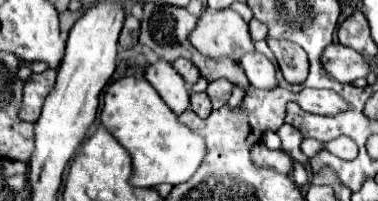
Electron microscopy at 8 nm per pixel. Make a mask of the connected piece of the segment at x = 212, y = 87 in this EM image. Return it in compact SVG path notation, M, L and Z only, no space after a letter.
M222 78L222 80L214 80L214 82L208 84L206 94L210 96L214 110L216 110L216 108L222 108L222 106L228 102L230 90L232 90L232 84L230 84L228 80L224 80L224 78Z

